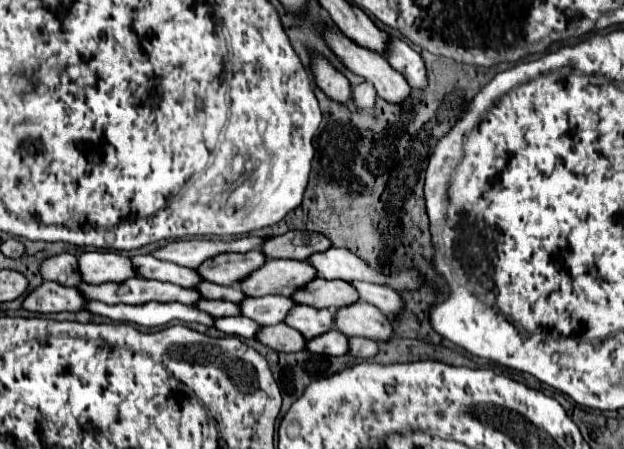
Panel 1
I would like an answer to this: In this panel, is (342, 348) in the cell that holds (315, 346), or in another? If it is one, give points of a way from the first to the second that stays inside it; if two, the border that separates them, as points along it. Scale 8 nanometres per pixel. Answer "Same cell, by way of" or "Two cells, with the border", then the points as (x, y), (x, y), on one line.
Same cell, by way of (321, 342)

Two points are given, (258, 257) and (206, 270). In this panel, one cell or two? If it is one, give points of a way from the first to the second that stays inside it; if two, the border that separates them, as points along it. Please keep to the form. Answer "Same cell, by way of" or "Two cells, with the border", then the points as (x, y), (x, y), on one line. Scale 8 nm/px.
Same cell, by way of (234, 273)

